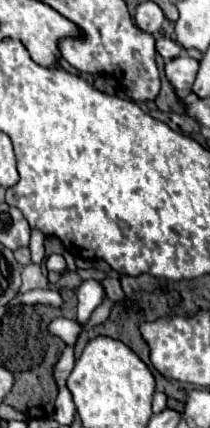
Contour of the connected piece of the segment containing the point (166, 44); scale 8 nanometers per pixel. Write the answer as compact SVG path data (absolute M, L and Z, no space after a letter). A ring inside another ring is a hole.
M164 36L158 38L158 42L156 42L156 50L164 56L164 60L170 60L170 58L176 58L176 56L182 54L182 46L178 46L174 40L164 38Z

